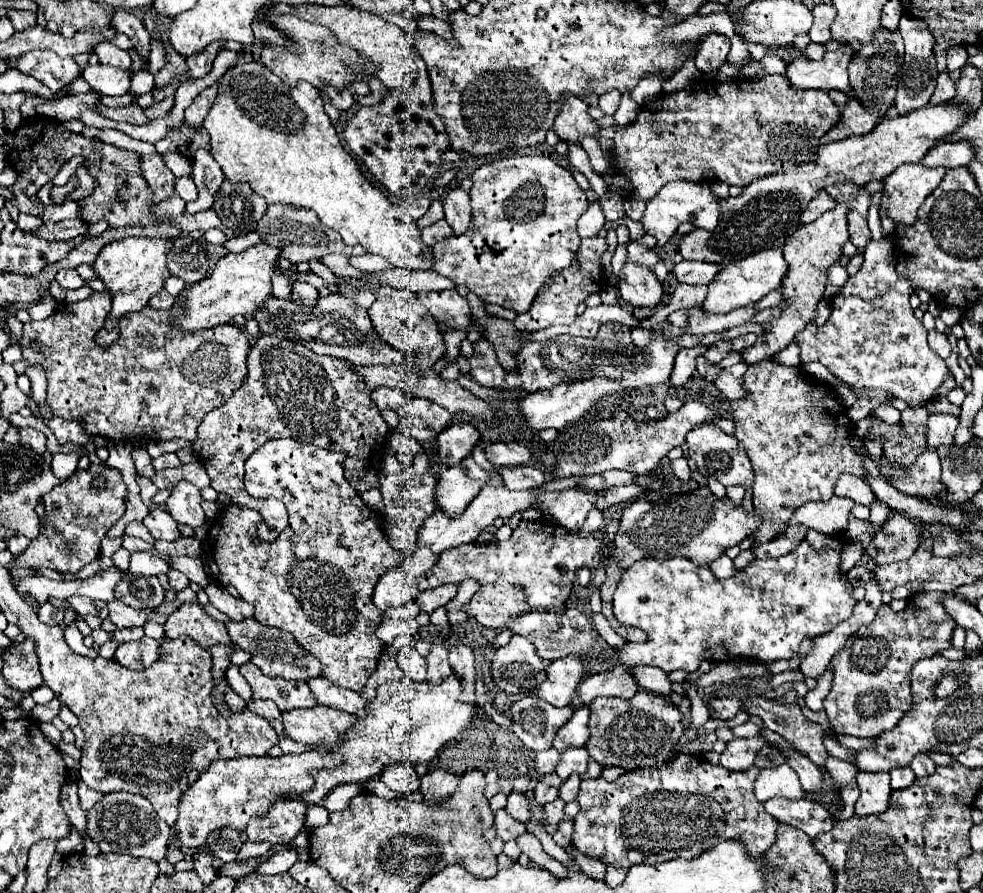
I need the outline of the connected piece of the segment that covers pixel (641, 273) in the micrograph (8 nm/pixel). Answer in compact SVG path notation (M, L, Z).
M626 259L626 265L620 273L620 285L618 285L620 297L634 307L656 307L662 299L662 283L656 279L654 271L632 263Z

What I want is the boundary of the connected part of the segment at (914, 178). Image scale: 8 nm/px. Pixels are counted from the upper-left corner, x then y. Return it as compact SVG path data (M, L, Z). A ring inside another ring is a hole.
M920 163L898 167L884 179L882 207L888 211L888 217L894 223L914 225L918 207L940 185L944 175L942 167L926 169Z

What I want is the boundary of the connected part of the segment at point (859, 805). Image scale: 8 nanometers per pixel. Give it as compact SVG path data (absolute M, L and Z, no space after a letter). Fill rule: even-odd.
M864 773L856 777L860 785L860 797L856 801L856 815L884 813L890 801L890 775L888 773Z

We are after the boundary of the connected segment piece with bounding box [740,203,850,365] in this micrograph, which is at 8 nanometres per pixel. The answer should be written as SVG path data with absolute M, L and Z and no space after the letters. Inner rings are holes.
M836 203L836 207L824 215L820 215L814 223L796 229L784 245L784 259L788 263L788 273L782 279L780 285L780 293L784 299L790 301L788 307L782 309L782 313L774 319L770 319L764 325L764 333L758 335L756 343L752 347L748 347L742 355L742 361L746 365L754 365L760 363L762 359L768 359L772 355L776 355L778 351L782 351L800 331L800 327L804 327L806 323L810 323L814 319L814 311L818 301L824 295L824 287L826 287L826 269L840 259L842 255L842 245L844 241L848 241L848 207L844 207L844 203Z

